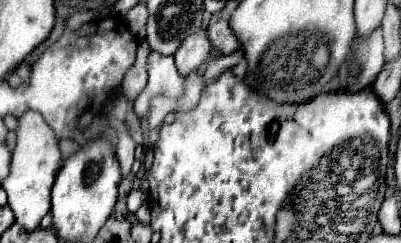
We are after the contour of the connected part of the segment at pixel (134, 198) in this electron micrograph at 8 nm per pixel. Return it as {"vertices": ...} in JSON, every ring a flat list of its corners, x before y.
{"vertices":[[133,189,133,191,127,195,127,211,129,211,129,213,135,213,143,203,145,203,145,195,143,195,139,189]]}

